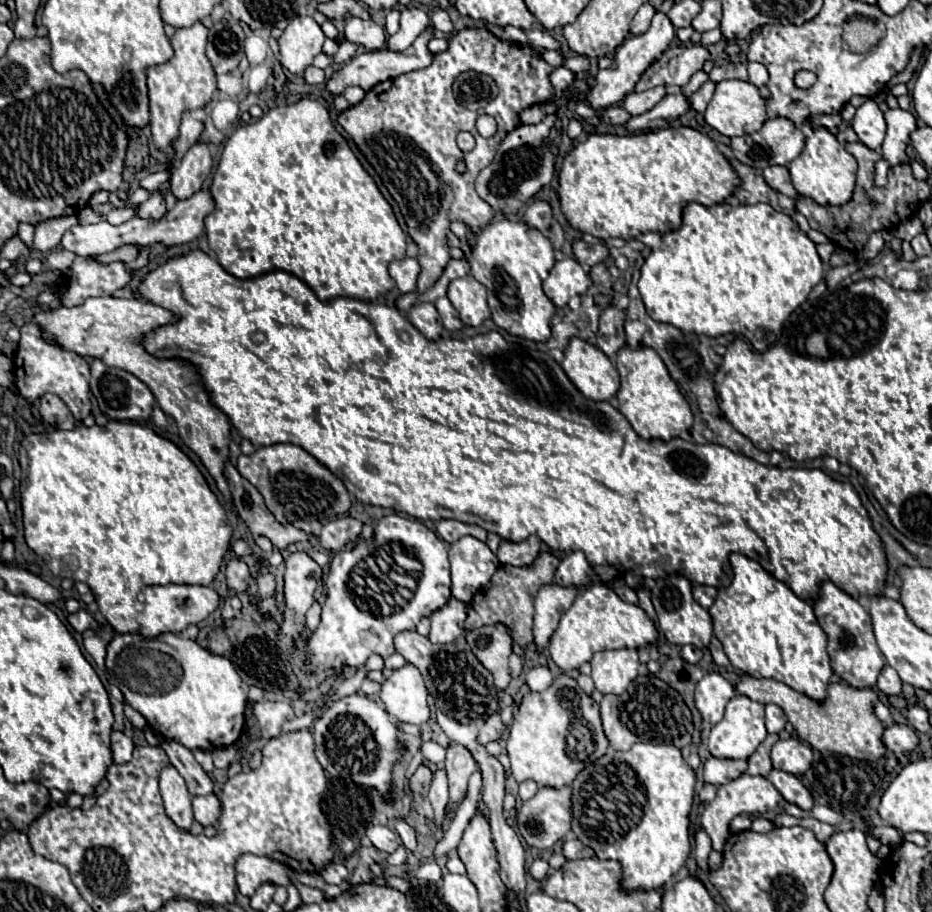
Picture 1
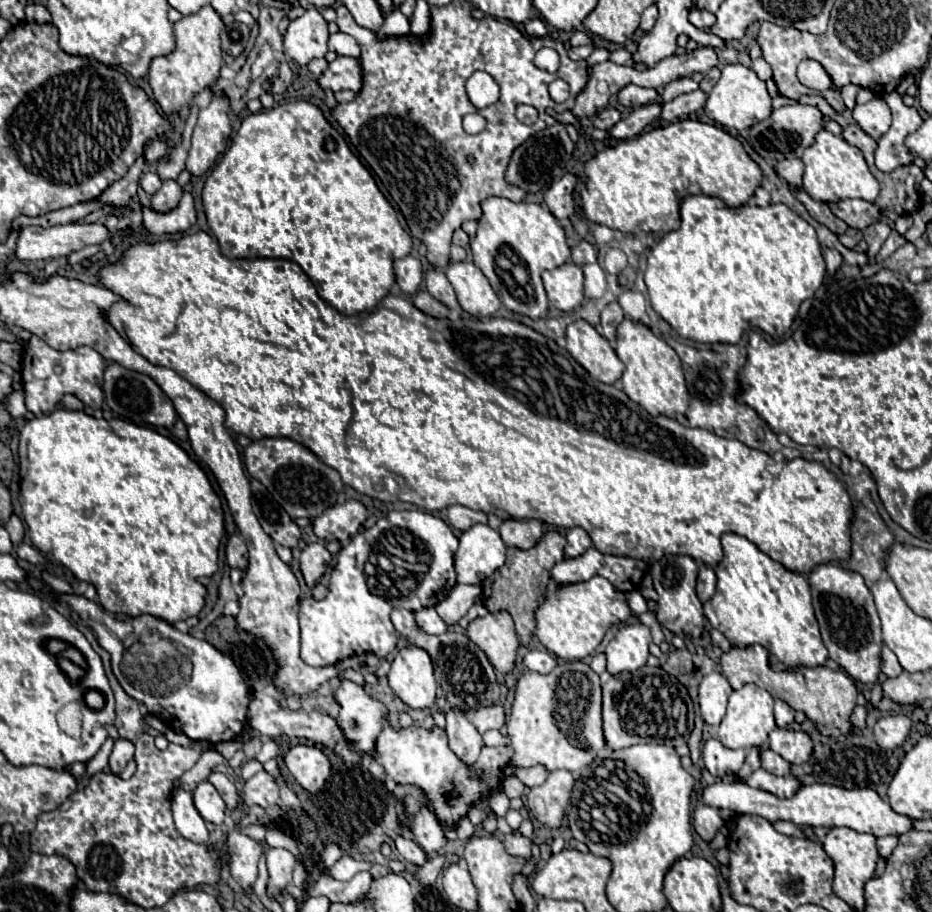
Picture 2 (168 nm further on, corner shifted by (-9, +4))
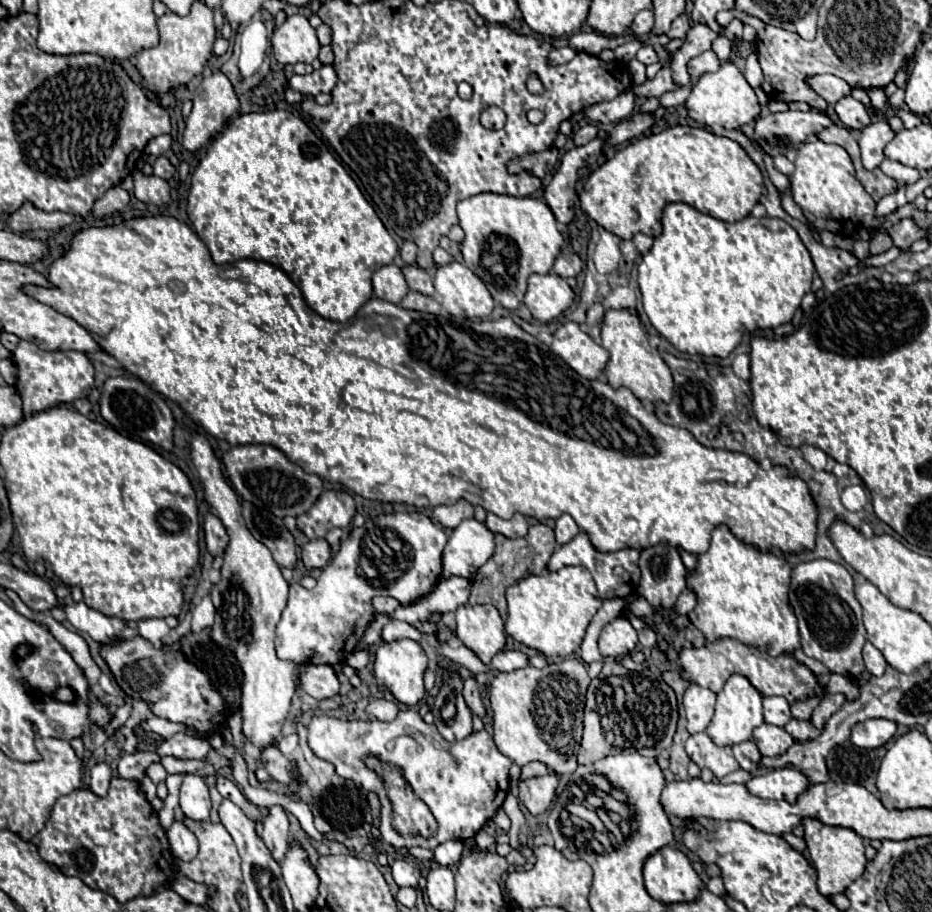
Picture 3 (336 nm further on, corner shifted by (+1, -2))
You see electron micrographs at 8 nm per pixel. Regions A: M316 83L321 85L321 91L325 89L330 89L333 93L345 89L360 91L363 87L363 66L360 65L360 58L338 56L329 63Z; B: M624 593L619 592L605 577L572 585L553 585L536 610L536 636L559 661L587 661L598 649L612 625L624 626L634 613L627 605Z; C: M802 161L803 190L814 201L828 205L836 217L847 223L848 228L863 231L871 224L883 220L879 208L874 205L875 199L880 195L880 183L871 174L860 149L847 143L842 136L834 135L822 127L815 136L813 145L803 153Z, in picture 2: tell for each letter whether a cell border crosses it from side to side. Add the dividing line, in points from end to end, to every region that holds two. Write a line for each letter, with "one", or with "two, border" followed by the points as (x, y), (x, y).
A: one
B: one
C: two, border (873, 202), (862, 198), (844, 198), (829, 201), (826, 204)

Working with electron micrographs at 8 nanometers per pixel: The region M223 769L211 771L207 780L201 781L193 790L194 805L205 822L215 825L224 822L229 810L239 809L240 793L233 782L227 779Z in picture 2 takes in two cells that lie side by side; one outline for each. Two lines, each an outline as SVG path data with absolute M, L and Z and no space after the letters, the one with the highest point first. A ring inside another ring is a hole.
M221 768L211 771L211 775L207 777L206 781L209 781L209 783L217 789L217 792L219 792L219 795L221 795L229 810L232 810L233 807L236 807L237 810L239 809L240 804L240 793L238 792L233 779L230 778L229 781L221 771L223 771Z
M201 781L192 792L195 808L205 822L210 821L215 825L224 822L229 808L209 781Z

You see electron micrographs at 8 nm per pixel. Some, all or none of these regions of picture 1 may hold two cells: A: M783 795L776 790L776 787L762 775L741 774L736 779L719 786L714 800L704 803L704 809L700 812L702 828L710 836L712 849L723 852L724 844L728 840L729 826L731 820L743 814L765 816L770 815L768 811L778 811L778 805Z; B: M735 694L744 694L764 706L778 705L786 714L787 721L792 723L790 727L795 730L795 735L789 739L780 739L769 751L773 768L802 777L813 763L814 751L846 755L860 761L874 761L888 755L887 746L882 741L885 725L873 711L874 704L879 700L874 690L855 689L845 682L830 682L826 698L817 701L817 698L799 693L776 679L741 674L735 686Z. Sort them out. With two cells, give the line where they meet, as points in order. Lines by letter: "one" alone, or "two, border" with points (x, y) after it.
A: one
B: two, border (795, 734), (804, 740), (814, 750)

